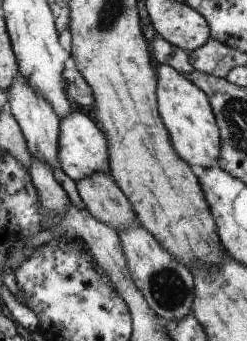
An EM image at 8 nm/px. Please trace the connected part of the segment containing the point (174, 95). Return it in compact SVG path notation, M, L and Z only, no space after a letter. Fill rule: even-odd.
M159 64L158 103L159 113L173 139L179 157L188 165L207 169L216 166L222 149L221 130L215 117L210 99L197 85L169 65Z

